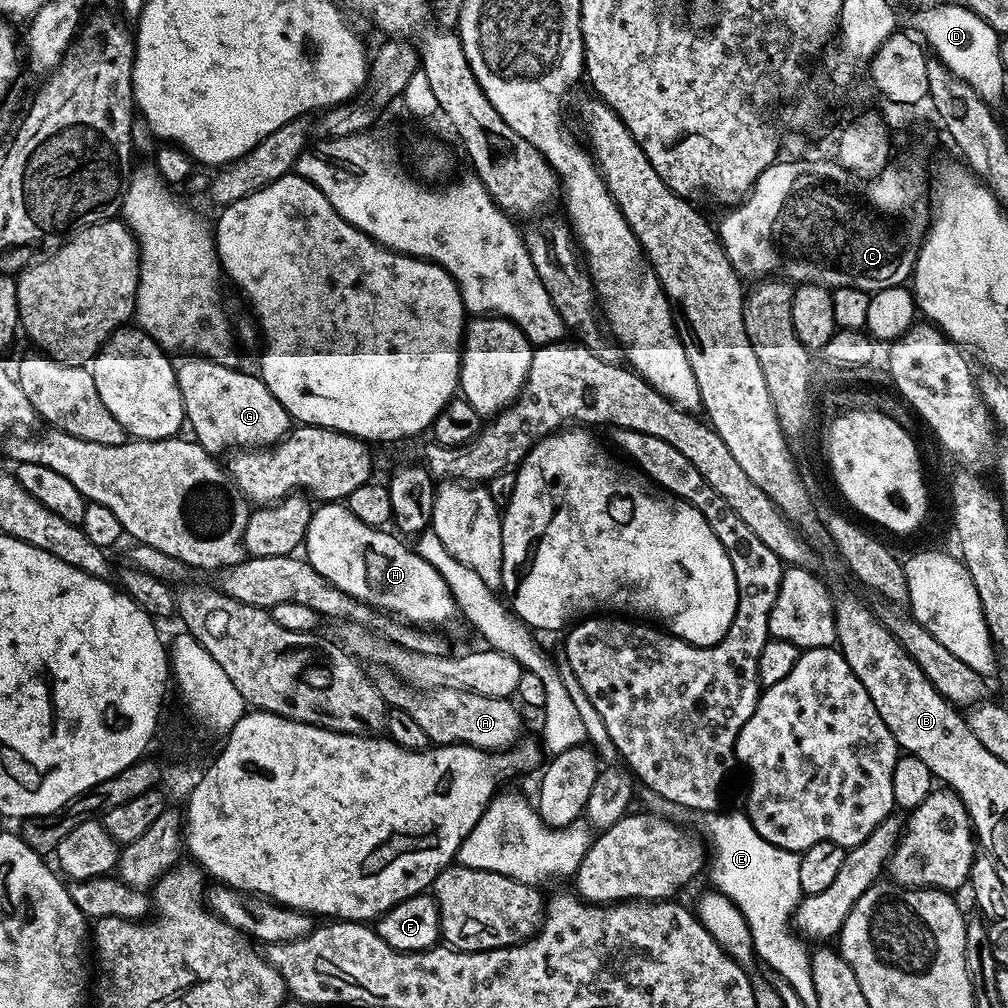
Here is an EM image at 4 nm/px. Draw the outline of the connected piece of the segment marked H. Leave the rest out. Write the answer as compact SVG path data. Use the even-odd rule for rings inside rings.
M324 502L312 513L310 526L304 535L302 552L308 564L314 566L314 570L318 570L322 578L334 582L338 590L366 602L385 614L391 614L405 624L436 626L432 624L448 624L452 619L457 619L456 599L445 587L443 578L437 575L430 562L422 558L417 551L409 545L408 549L399 535L393 535L384 528L366 526L366 522L354 518L354 514L350 514L350 510L343 503Z

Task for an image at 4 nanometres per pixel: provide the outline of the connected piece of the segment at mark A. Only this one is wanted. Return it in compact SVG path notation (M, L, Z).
M387 670L375 673L374 679L387 704L406 710L406 714L410 714L410 718L416 719L418 726L426 730L433 745L469 744L496 754L499 748L513 748L522 739L523 732L520 731L524 728L524 720L520 717L521 709L515 699L507 696L483 696L465 688L445 686L436 686L433 692L415 692L411 683Z

